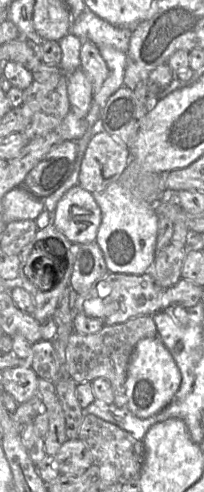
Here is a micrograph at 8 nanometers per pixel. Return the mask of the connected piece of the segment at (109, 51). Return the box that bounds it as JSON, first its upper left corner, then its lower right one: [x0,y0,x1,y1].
[85,46,127,131]

